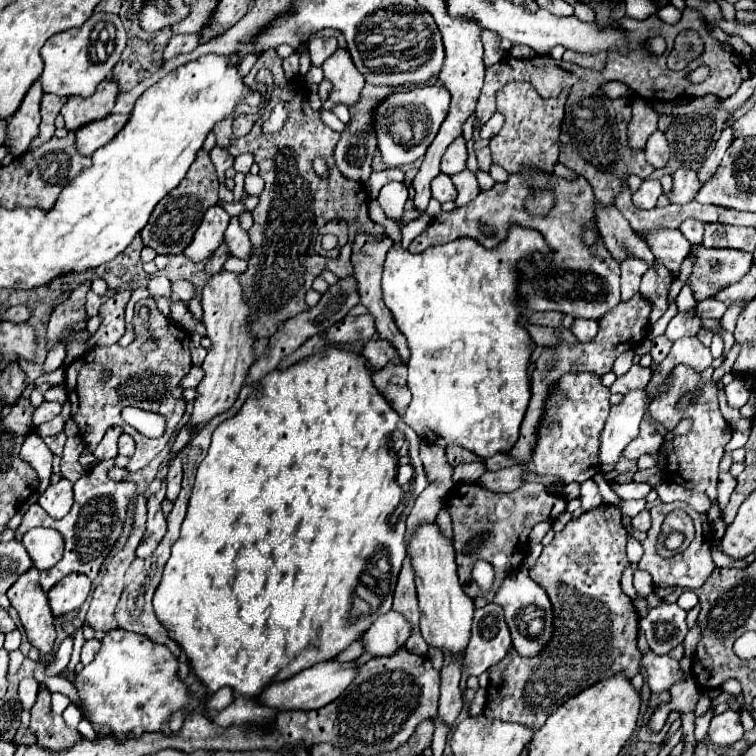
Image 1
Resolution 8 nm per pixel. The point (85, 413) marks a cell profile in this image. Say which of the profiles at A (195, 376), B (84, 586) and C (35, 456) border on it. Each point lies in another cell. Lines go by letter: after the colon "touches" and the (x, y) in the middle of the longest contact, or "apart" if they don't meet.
A: touches (182, 378)
B: apart
C: apart

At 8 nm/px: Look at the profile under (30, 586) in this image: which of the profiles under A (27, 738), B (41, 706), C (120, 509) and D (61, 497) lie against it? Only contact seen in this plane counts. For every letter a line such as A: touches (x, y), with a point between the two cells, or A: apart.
A: apart
B: apart
C: touches (40, 584)
D: apart

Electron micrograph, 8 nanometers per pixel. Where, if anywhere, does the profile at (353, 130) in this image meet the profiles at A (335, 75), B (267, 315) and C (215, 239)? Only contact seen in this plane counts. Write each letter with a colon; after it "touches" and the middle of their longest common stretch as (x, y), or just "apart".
A: touches (358, 96)
B: touches (338, 168)
C: apart

